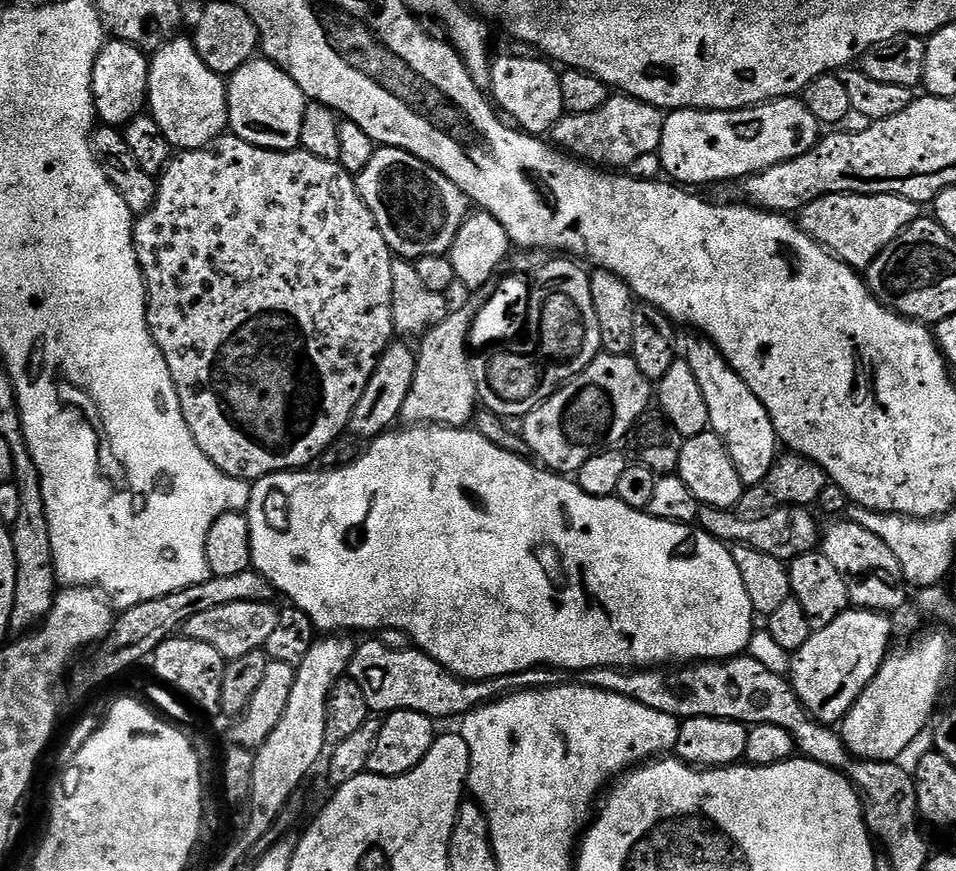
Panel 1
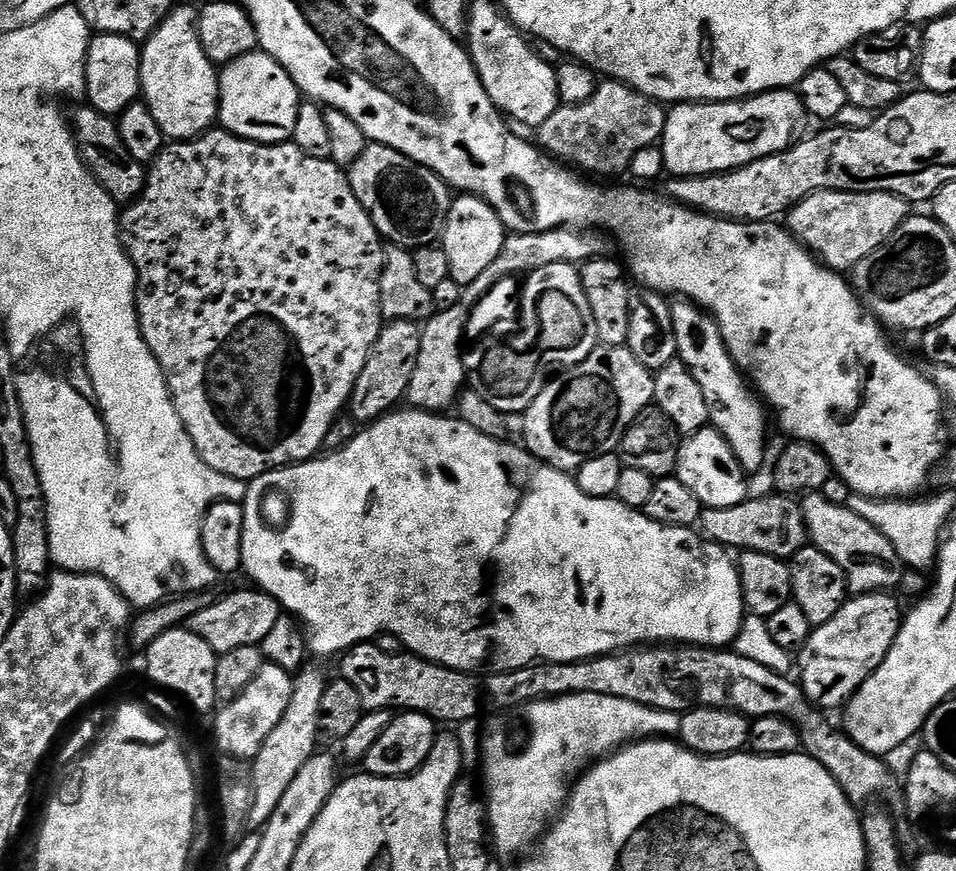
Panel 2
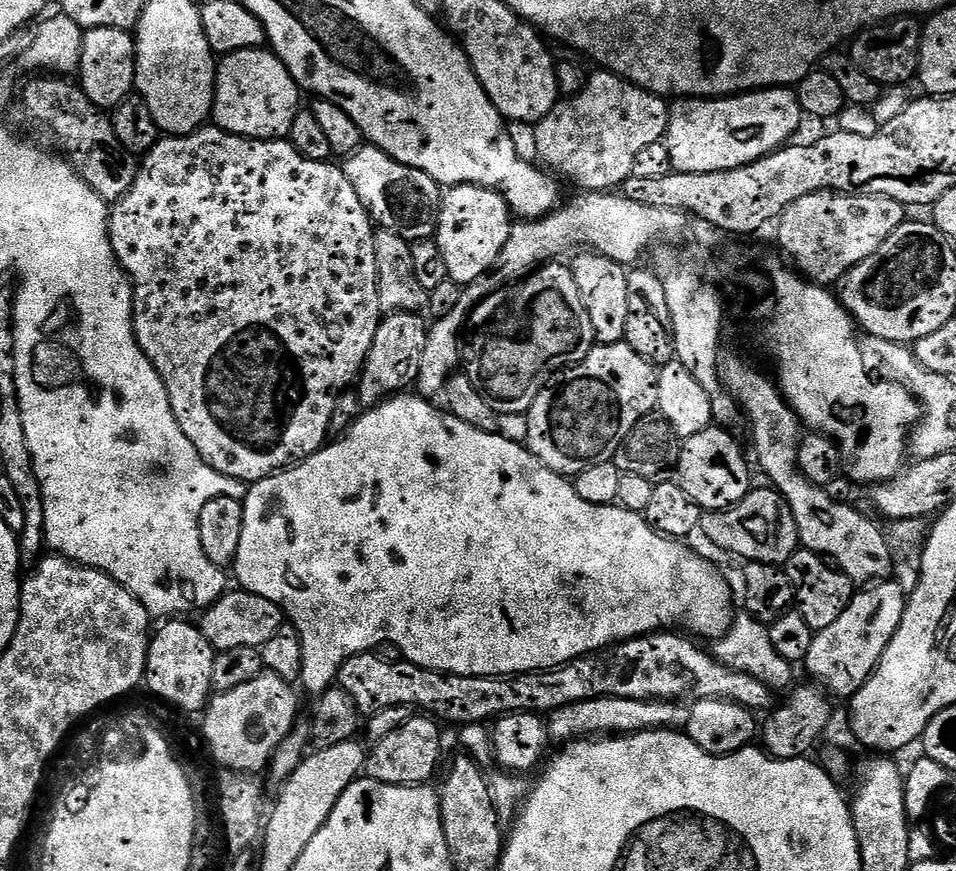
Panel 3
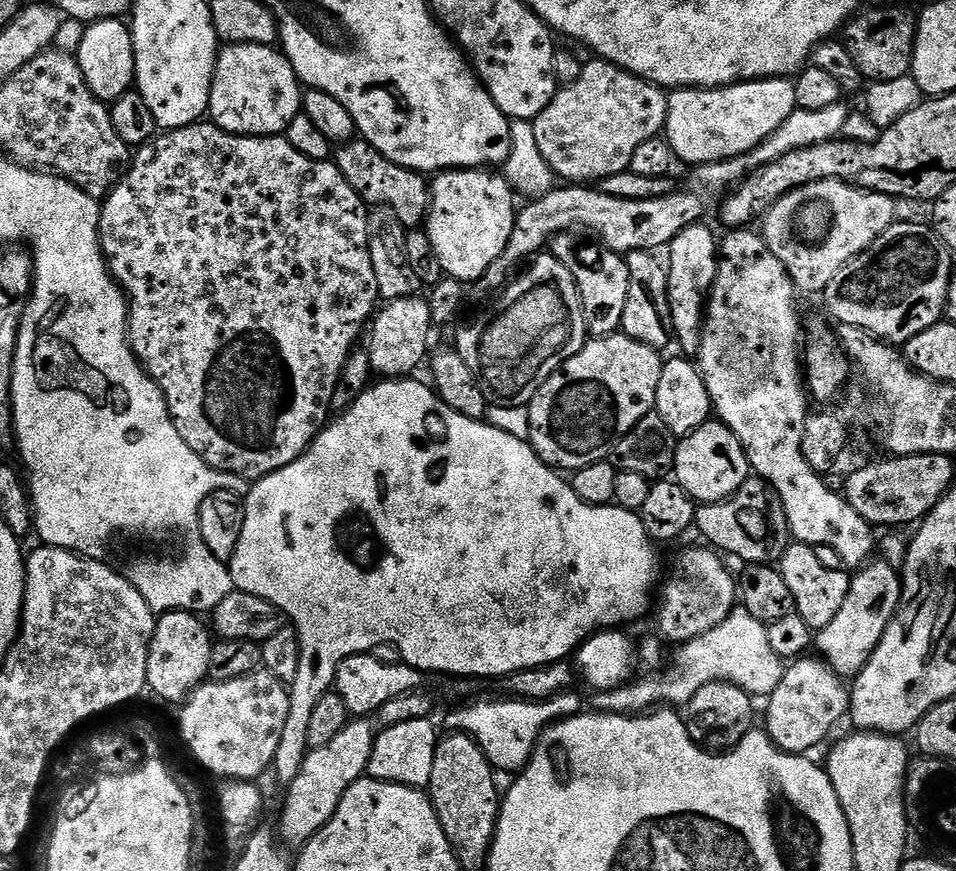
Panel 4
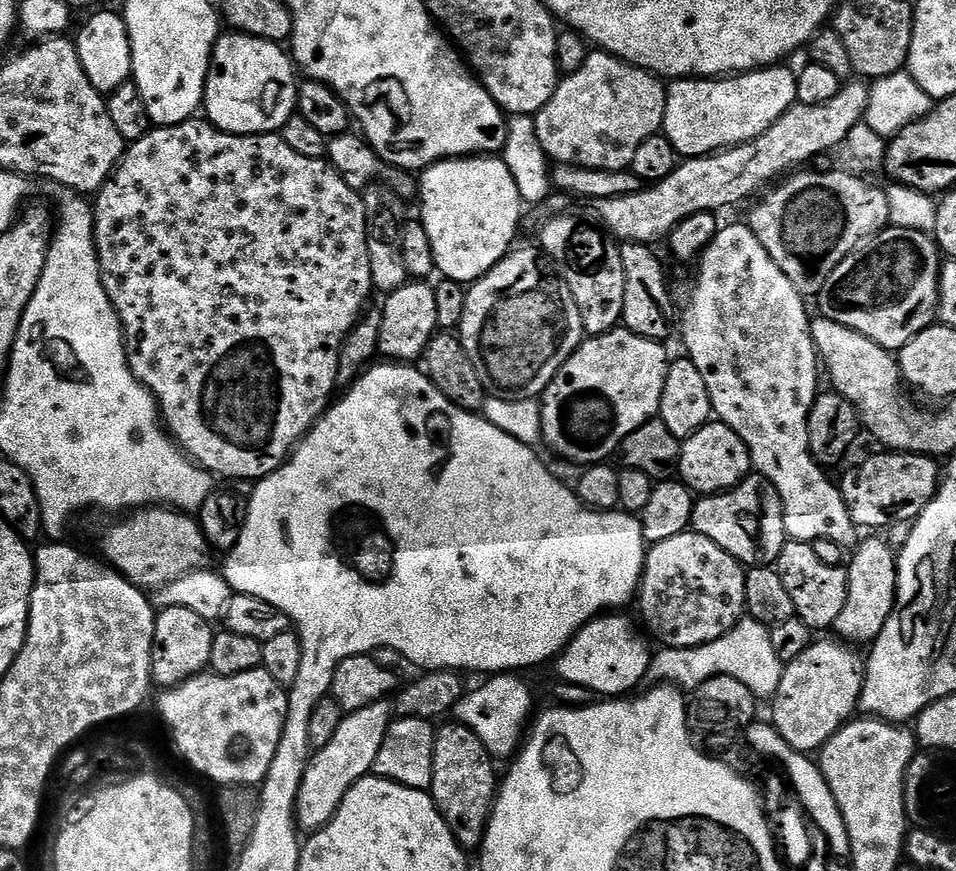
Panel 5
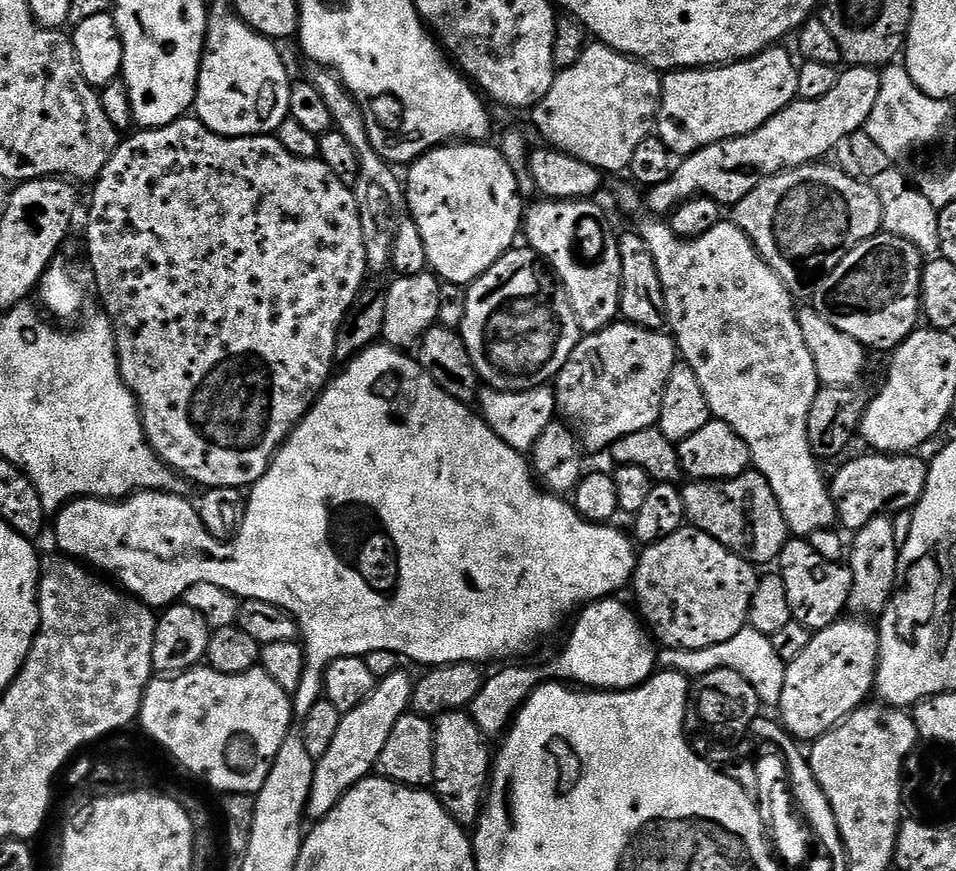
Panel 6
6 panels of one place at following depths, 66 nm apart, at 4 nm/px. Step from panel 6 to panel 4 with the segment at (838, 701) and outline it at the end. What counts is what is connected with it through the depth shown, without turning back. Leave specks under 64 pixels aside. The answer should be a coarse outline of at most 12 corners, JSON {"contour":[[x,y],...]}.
{"contour":[[825,660],[789,663],[763,727],[783,752],[811,753],[850,712]]}

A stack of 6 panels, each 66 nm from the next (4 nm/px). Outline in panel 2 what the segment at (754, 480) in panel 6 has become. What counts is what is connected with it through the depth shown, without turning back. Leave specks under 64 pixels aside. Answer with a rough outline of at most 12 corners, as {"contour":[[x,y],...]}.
{"contour":[[791,495],[704,508],[699,527],[725,549],[791,558],[809,543]]}

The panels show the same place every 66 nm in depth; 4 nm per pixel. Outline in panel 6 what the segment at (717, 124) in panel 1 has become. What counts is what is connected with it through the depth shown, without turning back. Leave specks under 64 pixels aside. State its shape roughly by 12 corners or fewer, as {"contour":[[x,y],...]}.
{"contour":[[784,46],[661,79],[677,157],[758,130],[797,99]]}

